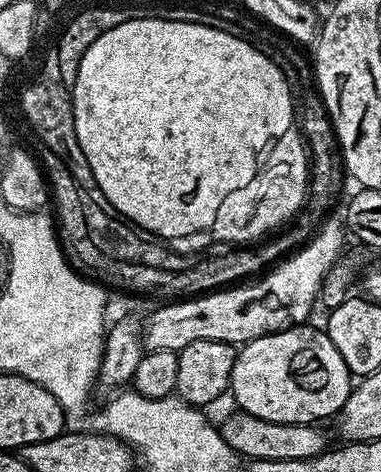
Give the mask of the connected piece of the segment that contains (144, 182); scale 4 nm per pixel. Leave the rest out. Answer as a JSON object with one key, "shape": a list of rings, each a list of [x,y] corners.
{"shape":[[[131,16],[124,24],[120,24],[116,28],[112,28],[108,32],[104,32],[104,36],[100,36],[100,40],[96,40],[96,44],[92,44],[92,48],[88,48],[88,52],[84,56],[84,60],[80,64],[80,72],[76,72],[76,80],[72,84],[72,109],[74,112],[74,135],[80,144],[80,148],[84,152],[84,156],[88,156],[88,168],[92,168],[92,172],[96,176],[96,184],[104,192],[104,196],[108,196],[108,204],[112,204],[112,208],[116,208],[116,212],[120,212],[128,220],[132,220],[140,228],[144,228],[148,232],[152,232],[156,236],[167,240],[178,240],[174,238],[191,237],[194,230],[198,230],[198,226],[206,226],[206,222],[210,222],[210,218],[214,218],[214,210],[220,209],[220,204],[224,204],[224,196],[228,196],[228,192],[236,192],[236,188],[244,188],[257,176],[260,169],[260,161],[258,162],[258,153],[265,151],[267,147],[273,144],[280,136],[284,136],[284,132],[292,129],[294,122],[294,99],[289,94],[289,86],[285,82],[284,76],[281,74],[280,68],[276,66],[270,58],[269,53],[257,50],[252,43],[248,42],[245,37],[237,38],[230,35],[226,31],[218,31],[212,26],[205,26],[200,23],[182,23],[169,22],[168,19],[159,16],[153,18],[138,18]]]}

